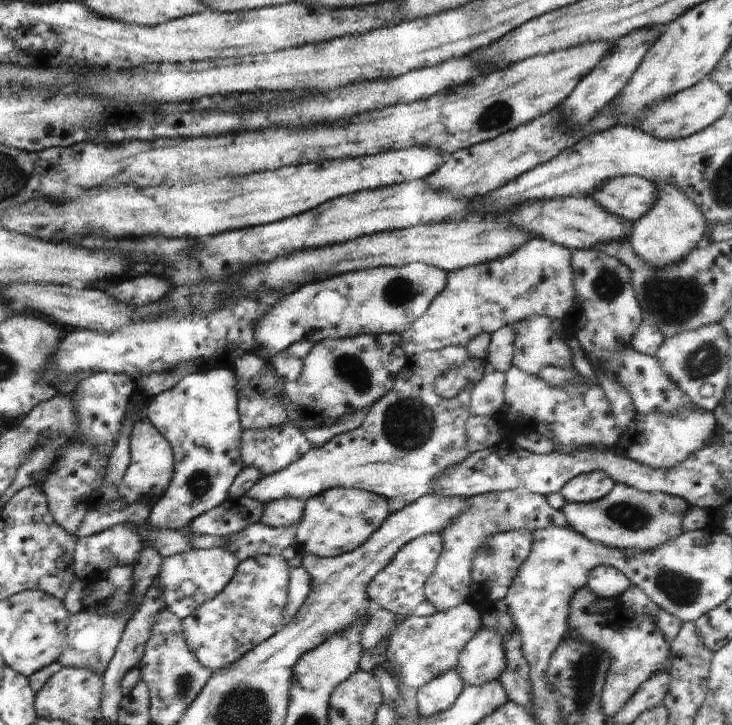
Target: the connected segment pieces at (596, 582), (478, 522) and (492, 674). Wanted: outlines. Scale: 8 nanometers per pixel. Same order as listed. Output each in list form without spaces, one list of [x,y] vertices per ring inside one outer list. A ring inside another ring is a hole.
[[[601,565],[593,569],[587,579],[587,588],[600,599],[618,601],[618,598],[630,586],[630,580],[620,570],[607,565]]]
[[[525,489],[506,490],[501,492],[486,492],[468,498],[468,510],[462,512],[454,524],[448,524],[440,532],[442,538],[442,554],[436,562],[434,574],[424,584],[426,601],[434,606],[436,611],[448,611],[469,601],[473,592],[471,572],[474,554],[488,538],[494,534],[506,532],[510,529],[533,532],[544,528],[566,528],[568,522],[562,510],[552,508],[546,497],[528,492]]]
[[[482,626],[460,652],[456,668],[464,685],[483,686],[506,670],[502,634]]]

